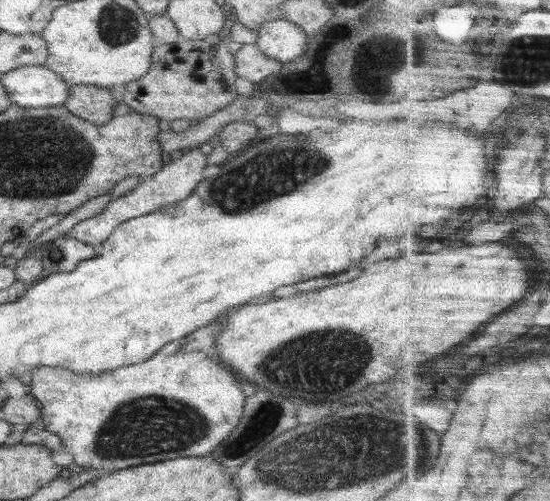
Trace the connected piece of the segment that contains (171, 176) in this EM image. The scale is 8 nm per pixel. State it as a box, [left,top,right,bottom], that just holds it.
[69,148,207,247]

